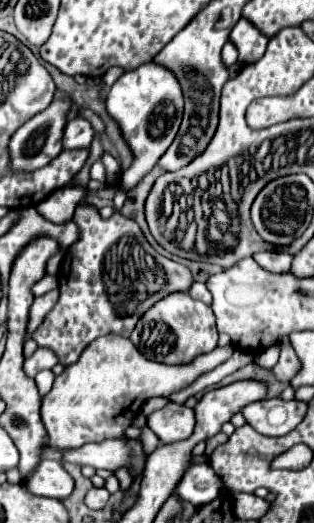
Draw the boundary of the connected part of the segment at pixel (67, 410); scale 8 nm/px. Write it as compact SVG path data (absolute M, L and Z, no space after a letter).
M117 333L95 339L83 351L77 363L65 367L65 371L55 379L53 389L43 397L41 419L47 429L49 445L57 447L59 451L67 451L91 441L121 439L123 431L131 425L131 419L139 413L147 399L169 395L171 391L179 391L191 385L199 375L229 359L233 351L235 345L225 345L213 349L211 353L199 355L189 365L163 365L145 359L131 343L131 339Z

